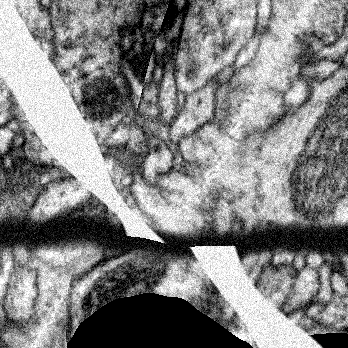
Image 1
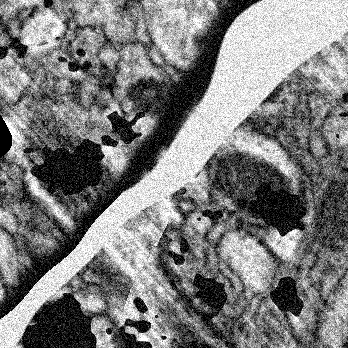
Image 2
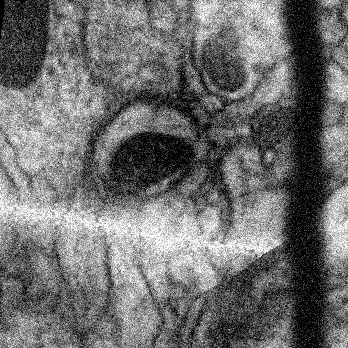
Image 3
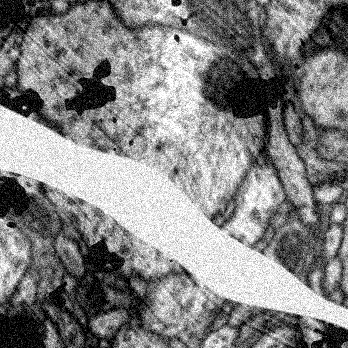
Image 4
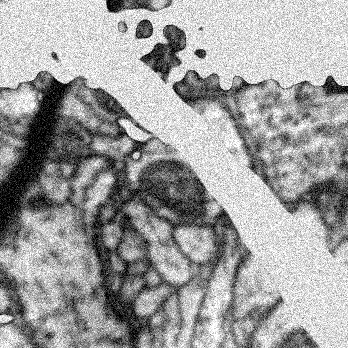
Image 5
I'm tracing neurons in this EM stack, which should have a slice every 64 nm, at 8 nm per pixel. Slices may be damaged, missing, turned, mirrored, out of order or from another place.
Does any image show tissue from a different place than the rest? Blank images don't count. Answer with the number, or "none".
4

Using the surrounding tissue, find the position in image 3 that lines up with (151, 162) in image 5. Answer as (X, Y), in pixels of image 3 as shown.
(180, 137)

